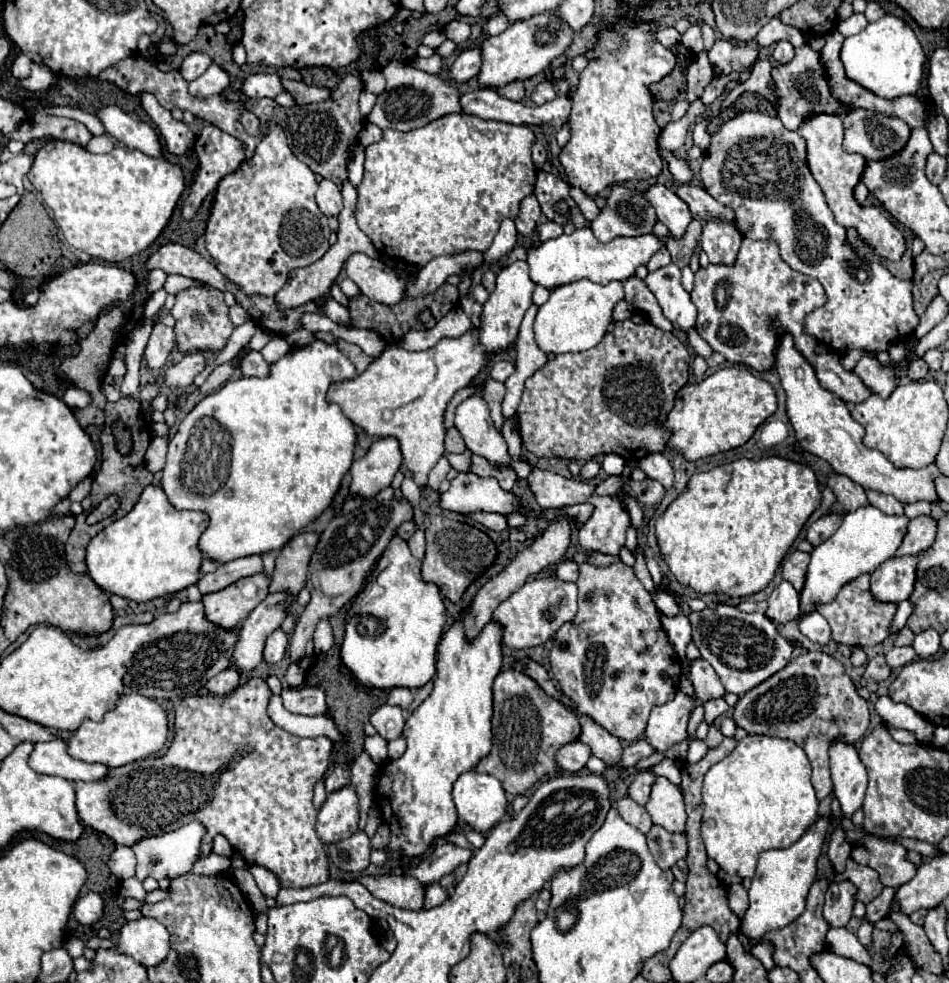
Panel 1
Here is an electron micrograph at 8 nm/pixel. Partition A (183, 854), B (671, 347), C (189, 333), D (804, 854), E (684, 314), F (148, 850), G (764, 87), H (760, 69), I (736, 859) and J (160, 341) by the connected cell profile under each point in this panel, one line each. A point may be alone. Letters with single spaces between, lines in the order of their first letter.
A F
B
C
D
E
G H
I
J

